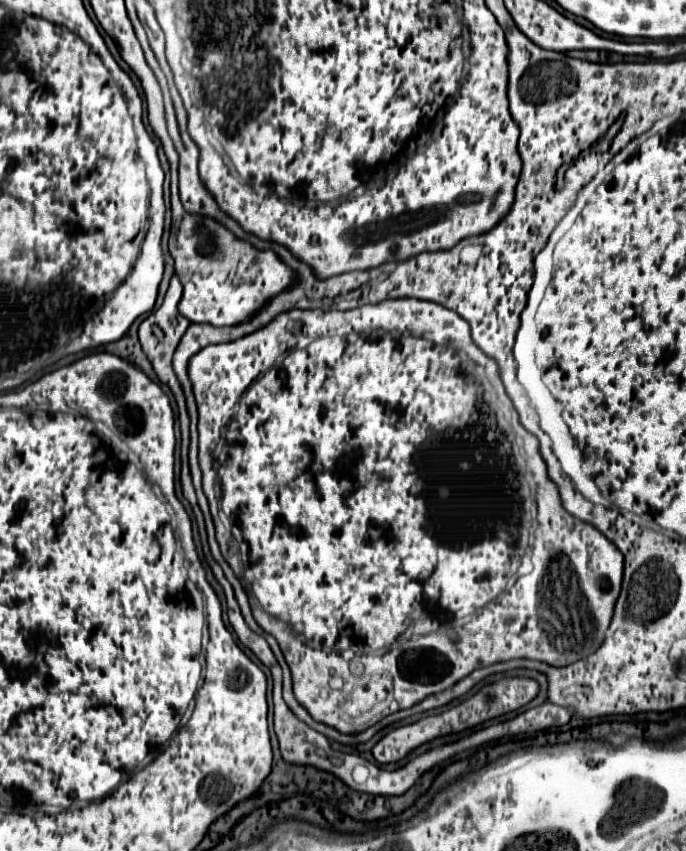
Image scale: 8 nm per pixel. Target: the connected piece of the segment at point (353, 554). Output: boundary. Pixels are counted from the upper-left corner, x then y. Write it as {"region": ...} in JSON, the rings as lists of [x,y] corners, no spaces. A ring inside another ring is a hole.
{"region":[[[414,298],[384,300],[380,304],[368,304],[356,310],[348,310],[348,312],[338,312],[338,310],[318,312],[318,310],[294,308],[294,310],[278,314],[274,320],[270,320],[270,324],[262,326],[258,332],[246,334],[234,342],[202,348],[202,352],[196,352],[196,356],[190,358],[188,376],[192,382],[196,406],[198,406],[198,462],[202,470],[202,488],[210,504],[221,553],[227,560],[229,542],[234,536],[234,540],[240,546],[240,562],[244,568],[244,578],[248,578],[248,574],[256,574],[254,580],[246,580],[250,584],[248,594],[252,600],[254,620],[260,624],[264,632],[272,634],[278,640],[284,660],[292,672],[294,698],[298,700],[298,704],[302,704],[302,708],[306,708],[306,712],[310,712],[310,716],[316,722],[332,726],[342,734],[360,734],[372,724],[380,722],[384,716],[394,714],[398,710],[412,708],[414,704],[418,704],[418,700],[430,694],[438,694],[446,688],[452,688],[454,682],[462,680],[464,676],[468,676],[470,672],[478,668],[484,668],[496,662],[514,660],[514,658],[538,660],[550,666],[566,666],[566,664],[574,664],[590,656],[592,652],[596,652],[596,648],[600,648],[602,640],[606,638],[606,628],[612,620],[614,604],[620,594],[624,556],[592,524],[582,522],[582,528],[574,528],[578,520],[564,510],[558,488],[546,474],[546,464],[538,448],[539,441],[528,430],[522,428],[519,415],[512,407],[512,401],[507,396],[500,379],[498,364],[490,360],[472,342],[470,324],[462,316],[458,316],[454,310],[438,306],[436,302],[414,300]],[[236,404],[238,404],[238,412],[234,414]],[[224,426],[226,426],[224,436],[230,450],[228,450],[226,464],[218,468],[218,478],[222,484],[220,506],[226,516],[234,518],[232,533],[220,520],[218,498],[214,494],[216,474],[213,469],[212,450],[218,444],[224,432]],[[326,466],[332,466],[332,468],[340,466],[340,474],[338,474],[338,468],[332,470],[332,476],[318,474],[318,472],[324,472]],[[312,480],[322,482],[322,486],[326,486],[324,496],[318,494],[318,488],[316,484],[312,484]],[[544,624],[550,624],[550,638],[548,638],[548,632],[542,628]],[[385,650],[388,652],[382,654],[384,670],[388,670],[390,676],[394,678],[392,702],[378,704],[372,712],[354,720],[340,718],[338,700],[330,700],[320,694],[322,690],[330,690],[328,682],[334,670],[334,654],[330,653],[338,652],[343,660],[351,661],[359,653],[378,654]]]}

